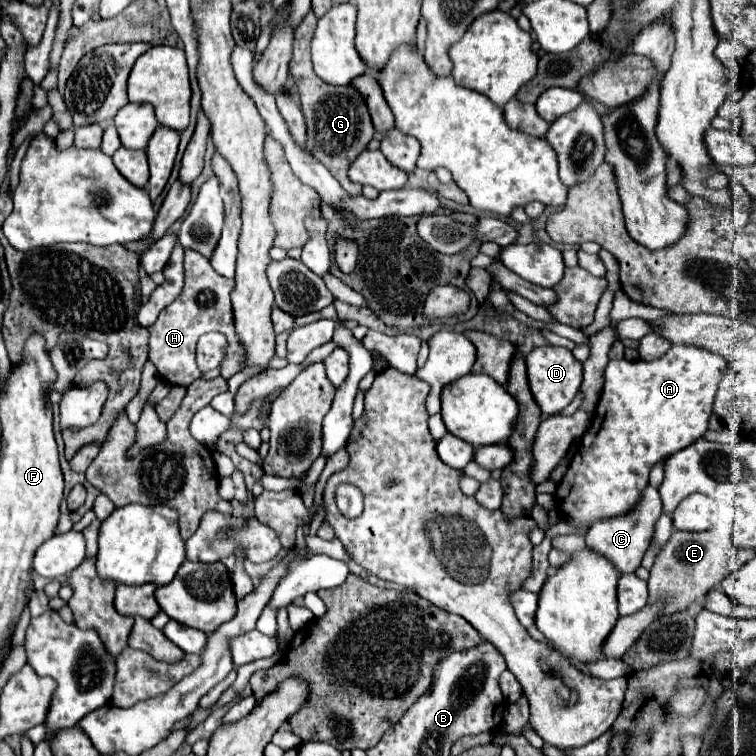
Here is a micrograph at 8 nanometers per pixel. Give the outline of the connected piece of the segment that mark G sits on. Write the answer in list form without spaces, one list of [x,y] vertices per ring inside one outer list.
[[[310,12],[294,32],[294,56],[290,60],[290,76],[296,82],[296,88],[300,94],[300,104],[302,104],[304,116],[306,116],[308,148],[314,152],[318,162],[328,166],[328,170],[342,184],[344,190],[348,190],[350,194],[360,194],[362,186],[350,182],[346,172],[348,172],[350,164],[356,160],[356,156],[372,140],[374,126],[370,122],[368,108],[356,90],[352,90],[350,86],[332,86],[332,84],[324,82],[322,78],[318,78],[316,72],[312,70],[310,42],[312,42],[314,30],[316,30],[316,18]]]

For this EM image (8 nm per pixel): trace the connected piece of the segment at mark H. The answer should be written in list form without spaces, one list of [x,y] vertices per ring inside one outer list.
[[[186,250],[182,294],[158,314],[152,326],[148,326],[150,332],[148,360],[154,362],[164,382],[190,386],[194,380],[202,376],[196,364],[196,342],[202,334],[208,332],[222,332],[228,338],[228,350],[220,364],[220,376],[230,378],[236,372],[240,372],[244,350],[238,344],[238,338],[234,334],[234,324],[232,324],[232,306],[230,306],[232,288],[234,288],[234,280],[216,274],[216,270],[210,266],[210,260],[206,260],[202,254],[194,250]]]

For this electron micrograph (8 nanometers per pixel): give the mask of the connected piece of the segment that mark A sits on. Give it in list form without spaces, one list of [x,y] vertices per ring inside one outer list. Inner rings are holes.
[[[670,346],[668,354],[664,354],[664,358],[656,358],[654,362],[630,362],[624,358],[610,360],[604,370],[604,388],[592,416],[592,426],[582,436],[582,446],[574,454],[556,490],[556,502],[562,516],[576,526],[588,526],[600,518],[628,512],[646,488],[650,468],[658,460],[682,450],[684,446],[690,446],[704,436],[712,416],[716,386],[720,384],[724,370],[728,370],[728,362],[724,362],[724,358],[718,354],[700,350],[700,346]]]

